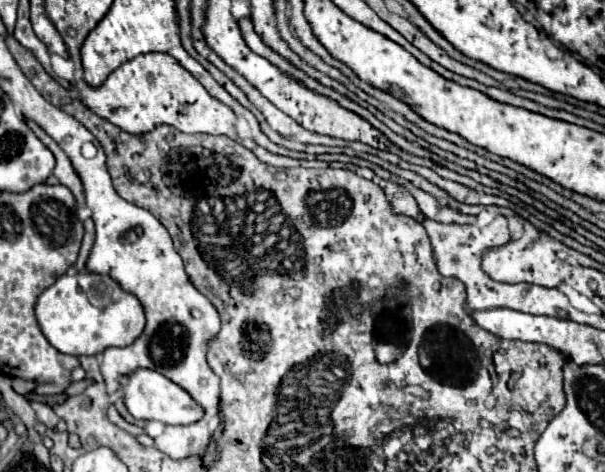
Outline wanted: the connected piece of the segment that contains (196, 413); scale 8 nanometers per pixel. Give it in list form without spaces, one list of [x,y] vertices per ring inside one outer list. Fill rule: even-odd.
[[[135,370],[133,374],[129,374],[127,384],[123,386],[123,400],[127,410],[131,412],[133,418],[141,418],[141,420],[159,420],[163,424],[171,424],[171,426],[189,426],[195,424],[197,420],[201,420],[201,416],[205,414],[203,408],[177,384],[173,384],[169,378],[165,378],[163,374],[155,372],[155,370]]]

